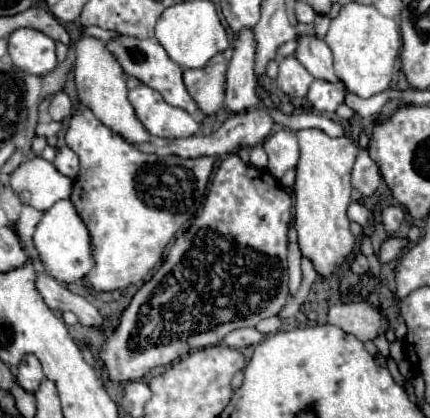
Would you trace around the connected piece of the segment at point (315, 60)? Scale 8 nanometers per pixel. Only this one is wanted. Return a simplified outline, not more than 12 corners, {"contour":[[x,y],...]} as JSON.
{"contour":[[297,36],[295,58],[319,80],[335,82],[329,46]]}

